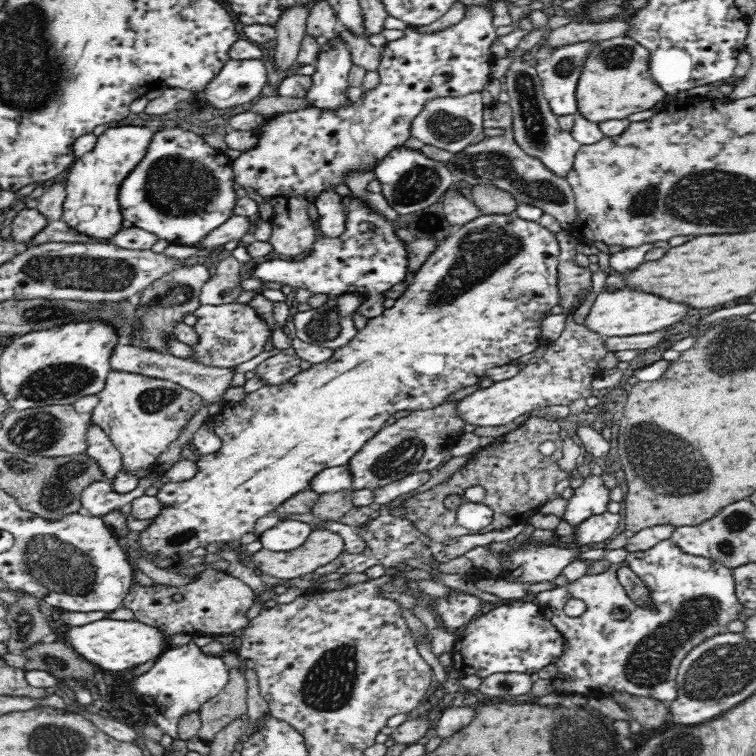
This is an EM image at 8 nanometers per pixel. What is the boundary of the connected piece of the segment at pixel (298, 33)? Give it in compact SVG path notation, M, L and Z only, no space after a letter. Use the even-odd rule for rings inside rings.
M294 4L294 6L286 8L274 24L277 34L275 62L283 70L291 68L297 63L299 44L306 34L309 8L309 4Z

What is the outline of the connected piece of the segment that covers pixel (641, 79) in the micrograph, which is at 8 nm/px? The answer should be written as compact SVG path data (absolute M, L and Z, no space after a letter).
M618 34L601 40L586 60L577 82L578 111L588 120L599 123L612 119L625 119L629 114L650 110L662 101L664 90L654 81L648 68L650 51L630 35Z

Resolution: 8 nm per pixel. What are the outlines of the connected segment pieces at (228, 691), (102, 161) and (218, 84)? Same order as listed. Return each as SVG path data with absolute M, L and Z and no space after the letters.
M228 667L229 682L226 687L217 694L215 699L210 700L207 704L200 706L199 716L201 726L197 732L197 736L205 741L211 742L215 736L236 720L247 715L247 686L246 678L242 667Z
M117 125L108 127L102 134L97 136L94 148L83 154L72 163L68 175L63 178L65 187L64 219L70 228L76 228L81 234L94 236L101 240L108 240L121 230L122 213L117 199L118 189L123 178L132 172L132 169L144 158L148 145L153 138L152 130L145 125Z
M261 59L228 60L220 74L206 86L203 95L219 109L252 102L266 84L266 66Z

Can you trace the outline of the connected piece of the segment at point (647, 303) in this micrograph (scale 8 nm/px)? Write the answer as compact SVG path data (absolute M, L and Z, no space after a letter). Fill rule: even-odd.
M615 272L607 277L605 287L594 298L582 324L590 332L606 338L636 336L636 334L650 334L650 332L663 330L670 324L679 322L689 309L685 304L676 304L653 294L627 289L624 277L620 276L619 272ZM607 287L614 287L616 290L607 290Z

